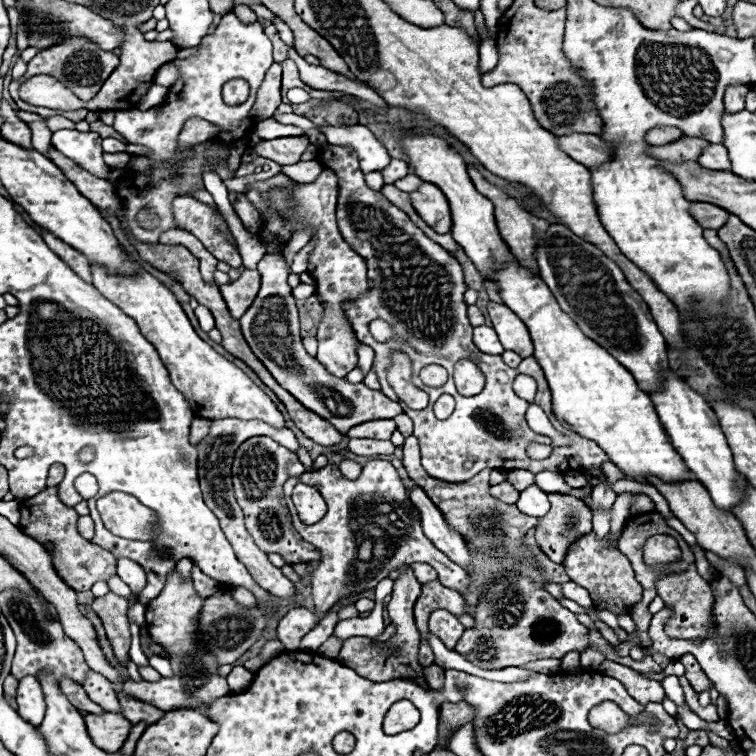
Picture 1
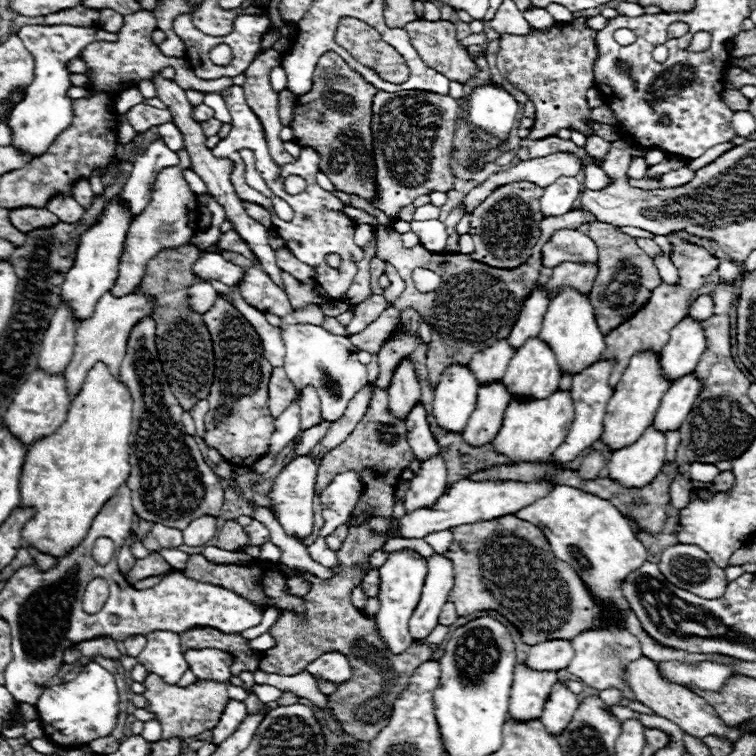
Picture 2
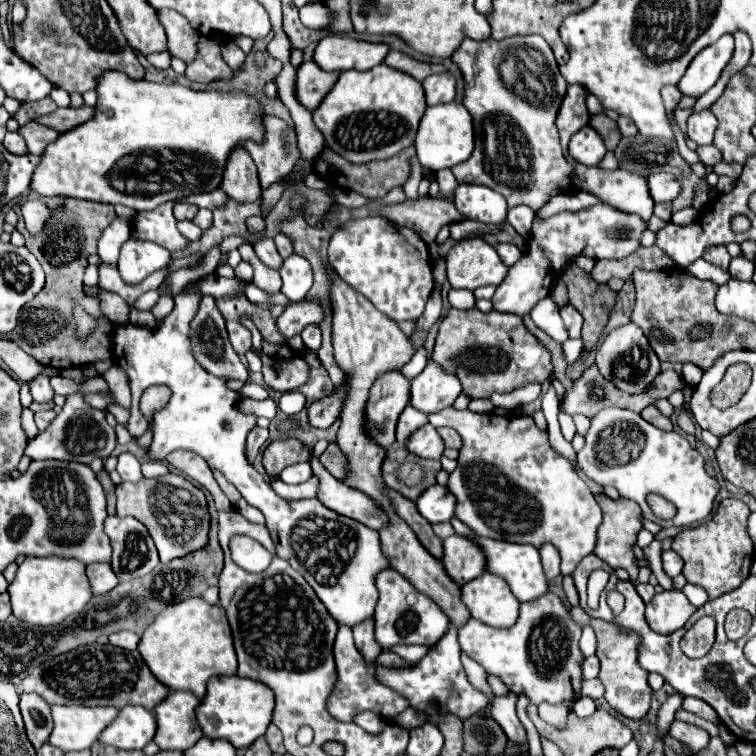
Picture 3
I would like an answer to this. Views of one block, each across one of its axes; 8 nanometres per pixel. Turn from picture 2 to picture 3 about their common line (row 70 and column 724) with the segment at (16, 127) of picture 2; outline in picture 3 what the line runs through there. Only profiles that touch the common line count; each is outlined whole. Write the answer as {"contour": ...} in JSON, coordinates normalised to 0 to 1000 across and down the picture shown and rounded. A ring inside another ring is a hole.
{"contour":[[[958,45],[942,63],[931,63],[921,79],[910,87],[907,98],[902,101],[897,116],[905,127],[926,130],[931,122],[937,122],[947,106],[952,103],[955,93],[963,87],[971,69],[971,50],[968,45]]]}

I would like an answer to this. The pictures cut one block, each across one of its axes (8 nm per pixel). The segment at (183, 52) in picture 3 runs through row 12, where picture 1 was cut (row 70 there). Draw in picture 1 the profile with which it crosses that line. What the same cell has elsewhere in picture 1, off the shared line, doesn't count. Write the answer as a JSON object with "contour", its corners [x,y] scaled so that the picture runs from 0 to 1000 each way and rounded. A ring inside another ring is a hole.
{"contour":[[[214,87],[214,90],[206,95],[204,108],[206,108],[206,111],[212,111],[212,114],[225,116],[235,103],[238,103],[238,95],[235,95],[235,90],[233,90],[233,87]]]}

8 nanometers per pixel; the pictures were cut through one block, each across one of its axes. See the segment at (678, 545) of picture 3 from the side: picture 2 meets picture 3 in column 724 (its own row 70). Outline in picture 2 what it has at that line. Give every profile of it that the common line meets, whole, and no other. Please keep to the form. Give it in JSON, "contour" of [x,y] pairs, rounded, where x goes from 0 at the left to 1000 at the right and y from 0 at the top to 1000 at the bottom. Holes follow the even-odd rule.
{"contour":[[[772,24],[735,32],[725,40],[706,40],[698,48],[661,48],[661,66],[656,87],[661,98],[693,122],[709,140],[709,161],[698,177],[701,185],[717,185],[735,180],[738,172],[765,172],[772,180],[786,180],[778,169],[780,143],[775,135],[775,119],[786,114],[786,82],[788,82],[788,40],[772,37]]]}

